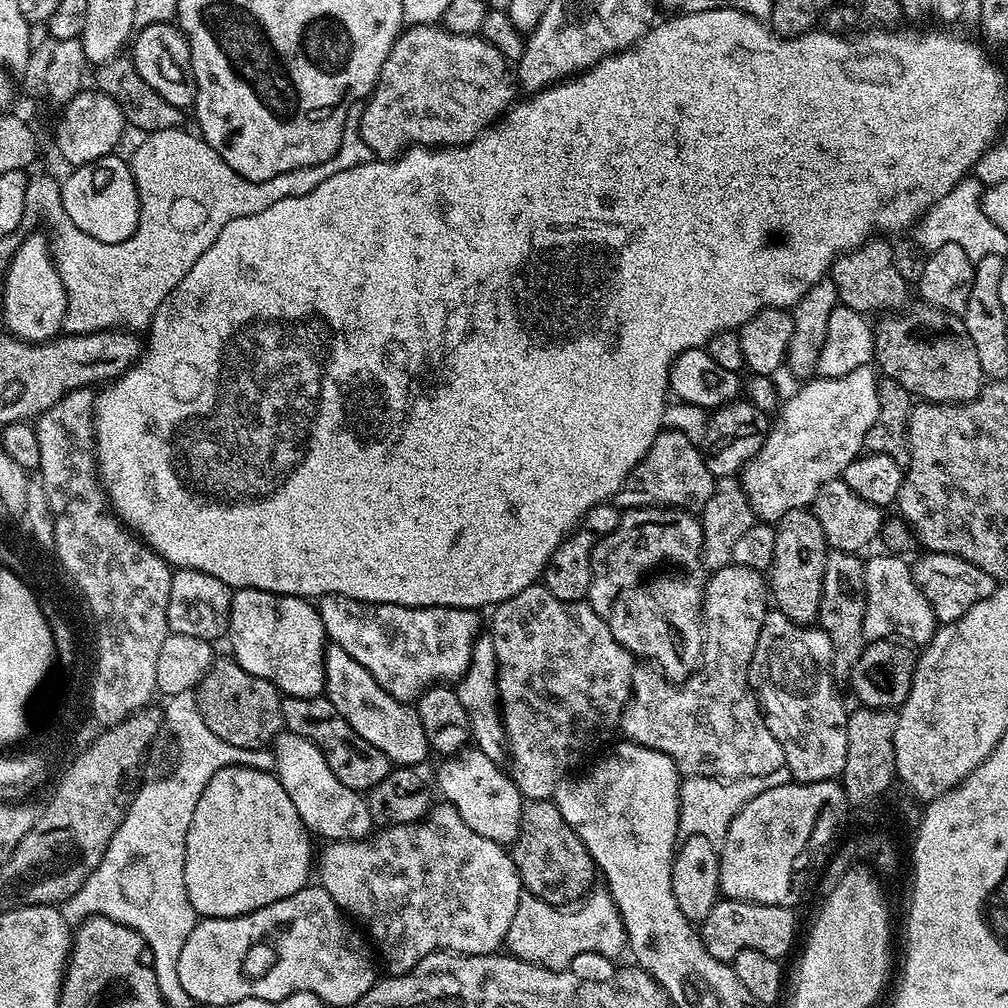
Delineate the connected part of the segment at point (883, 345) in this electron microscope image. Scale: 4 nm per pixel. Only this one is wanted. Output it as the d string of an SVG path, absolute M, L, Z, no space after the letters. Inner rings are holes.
M916 302L912 306L901 320L875 321L874 360L879 371L913 397L930 404L964 404L973 400L984 387L986 377L963 319L931 304Z

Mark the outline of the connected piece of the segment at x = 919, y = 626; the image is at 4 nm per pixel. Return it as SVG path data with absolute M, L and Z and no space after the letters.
M883 554L884 556L872 556L867 557L864 560L864 581L866 582L866 614L864 615L864 638L865 641L871 642L873 640L890 640L895 638L900 642L907 642L912 646L923 646L932 641L932 635L935 634L938 621L934 610L930 606L930 602L926 602L926 594L922 594L922 590L914 582L912 577L912 569L910 567L909 561L904 561L905 557L900 554Z

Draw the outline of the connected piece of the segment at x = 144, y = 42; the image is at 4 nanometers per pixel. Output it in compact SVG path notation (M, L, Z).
M175 23L151 24L139 29L130 44L130 58L134 62L134 70L138 70L138 75L159 96L166 98L170 106L188 110L195 105L196 83L190 66L190 46L188 39Z

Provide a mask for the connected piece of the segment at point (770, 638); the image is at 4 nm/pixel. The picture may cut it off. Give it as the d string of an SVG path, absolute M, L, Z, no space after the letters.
M772 610L764 617L762 622L762 630L758 634L758 642L754 646L754 654L752 661L748 667L748 683L752 685L753 692L756 693L757 700L760 701L760 711L764 714L764 720L768 723L770 734L774 734L774 738L778 738L778 742L784 751L784 764L790 770L793 781L798 784L809 784L810 782L822 782L823 780L836 780L843 777L844 767L846 766L846 746L848 739L846 738L846 730L848 729L849 709L844 709L844 700L840 697L838 681L832 674L832 643L830 638L824 633L823 628L819 626L809 626L807 624L795 624L790 618L786 618L786 614Z

